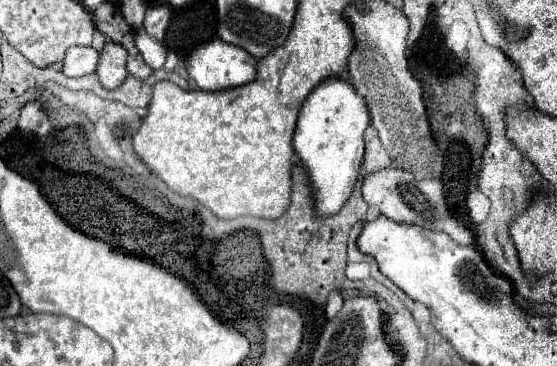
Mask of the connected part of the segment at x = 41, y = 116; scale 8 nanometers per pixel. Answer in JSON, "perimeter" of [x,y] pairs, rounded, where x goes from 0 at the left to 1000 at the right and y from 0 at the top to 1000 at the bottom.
{"perimeter":[[[65,276],[47,281],[39,292],[39,314],[36,314],[36,331],[32,331],[32,352],[65,363],[68,374],[83,374],[90,363],[90,325],[86,325],[83,298],[72,281],[65,281]]]}

